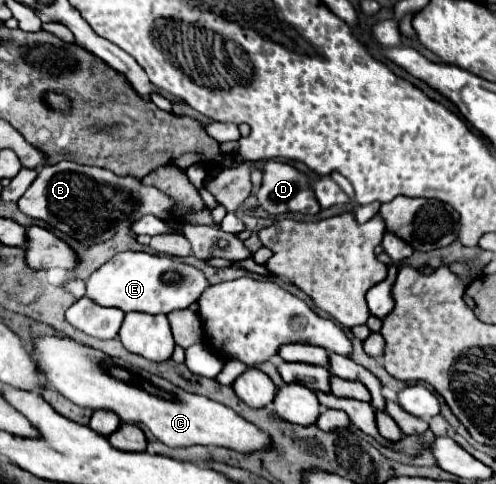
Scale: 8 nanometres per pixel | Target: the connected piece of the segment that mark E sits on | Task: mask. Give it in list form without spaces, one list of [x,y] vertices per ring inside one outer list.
[[[123,251],[89,277],[87,297],[103,307],[117,307],[125,313],[141,311],[149,315],[169,315],[171,311],[181,311],[197,303],[207,287],[209,281],[205,279],[203,271],[187,263],[181,263],[167,255]]]

